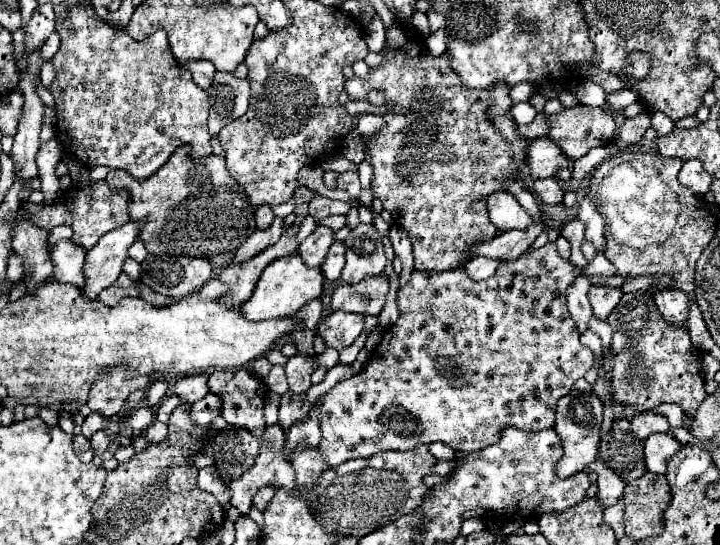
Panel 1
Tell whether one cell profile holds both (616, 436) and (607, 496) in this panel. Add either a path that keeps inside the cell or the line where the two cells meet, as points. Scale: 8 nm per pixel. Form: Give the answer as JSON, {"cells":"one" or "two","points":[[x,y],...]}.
{"cells":"two","points":[[599,459],[603,461],[603,463],[607,467],[609,467],[609,469],[612,469],[626,484]]}

